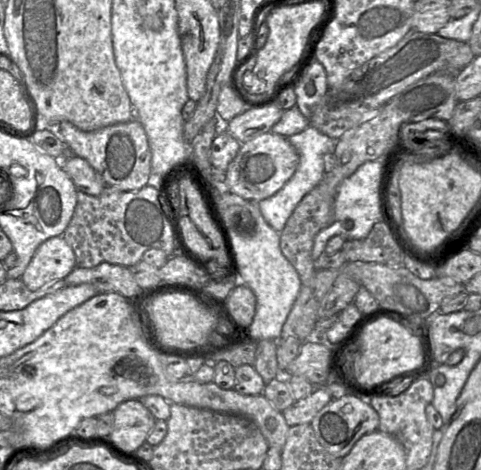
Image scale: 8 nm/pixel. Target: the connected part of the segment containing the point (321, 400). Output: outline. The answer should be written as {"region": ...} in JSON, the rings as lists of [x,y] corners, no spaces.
{"region":[[[315,387],[313,392],[282,411],[282,415],[289,427],[310,424],[314,416],[328,403],[332,397],[321,387]]]}

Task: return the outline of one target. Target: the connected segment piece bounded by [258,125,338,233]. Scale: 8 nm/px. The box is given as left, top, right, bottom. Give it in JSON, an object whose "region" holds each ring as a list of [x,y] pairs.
{"region":[[[309,125],[299,134],[287,137],[291,145],[299,155],[299,164],[290,180],[274,195],[258,202],[258,207],[263,218],[277,232],[281,233],[294,209],[314,187],[316,187],[324,177],[324,155],[334,153],[336,140],[333,139],[313,126]]]}

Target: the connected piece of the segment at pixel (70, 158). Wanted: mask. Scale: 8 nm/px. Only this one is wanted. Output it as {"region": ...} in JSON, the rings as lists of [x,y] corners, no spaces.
{"region":[[[67,155],[61,161],[61,166],[71,178],[77,191],[91,196],[98,196],[106,187],[102,177],[84,158],[76,155]]]}

